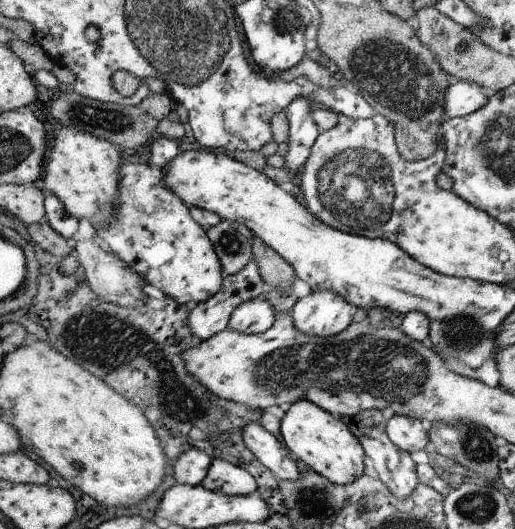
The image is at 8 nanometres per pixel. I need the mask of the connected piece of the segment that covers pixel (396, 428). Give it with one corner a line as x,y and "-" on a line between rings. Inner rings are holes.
395,414
386,422
385,432
398,449
408,453
423,450
429,442
429,434
422,422
406,416

